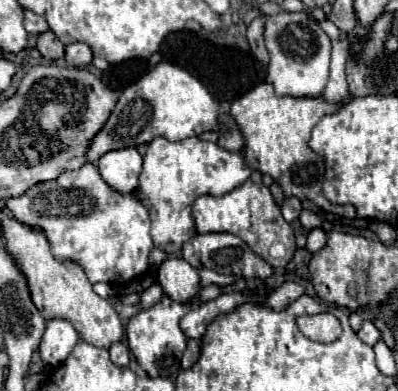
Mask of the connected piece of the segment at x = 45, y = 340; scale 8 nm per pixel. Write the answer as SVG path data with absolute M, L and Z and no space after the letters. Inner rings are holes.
M49 319L47 329L39 343L39 355L43 363L51 367L59 367L69 357L77 341L79 341L79 333L69 321Z

